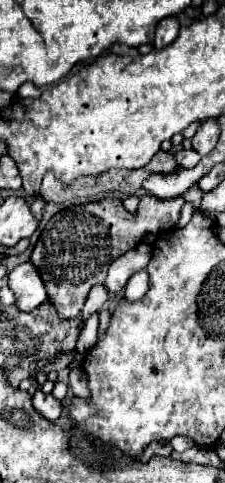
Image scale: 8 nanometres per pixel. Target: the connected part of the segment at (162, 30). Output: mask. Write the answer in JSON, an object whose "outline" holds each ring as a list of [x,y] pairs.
{"outline":[[[168,16],[164,20],[158,22],[156,26],[156,36],[154,36],[154,48],[164,48],[168,46],[176,36],[178,36],[178,28],[180,28],[180,20],[176,16]]]}

